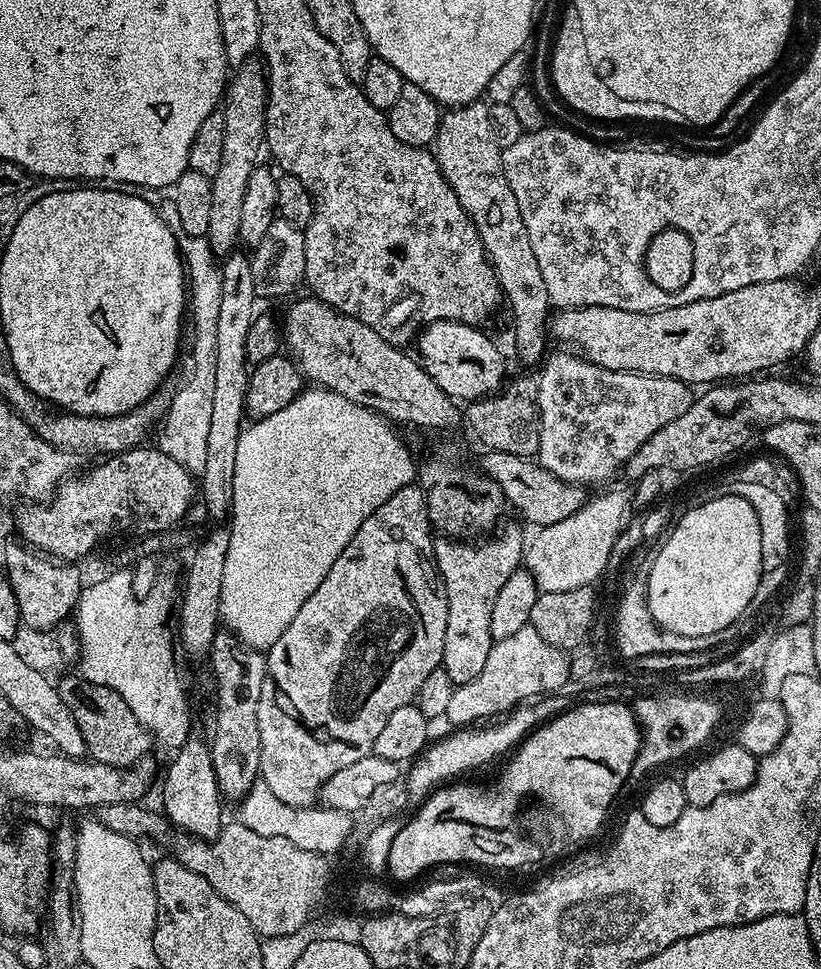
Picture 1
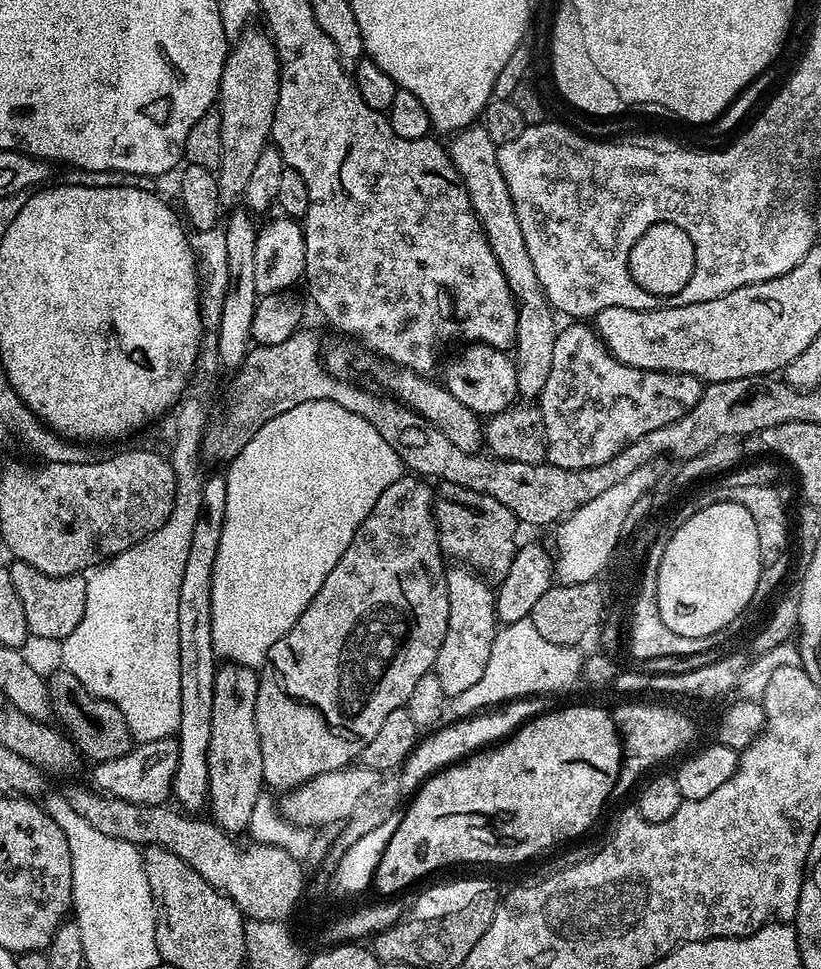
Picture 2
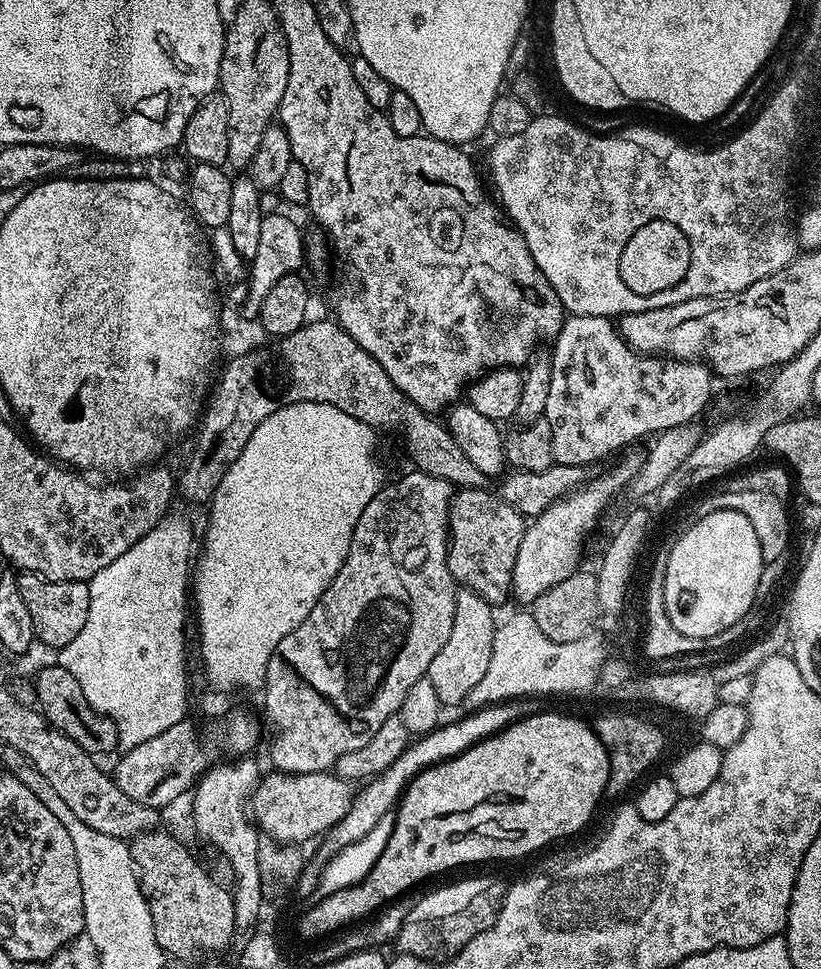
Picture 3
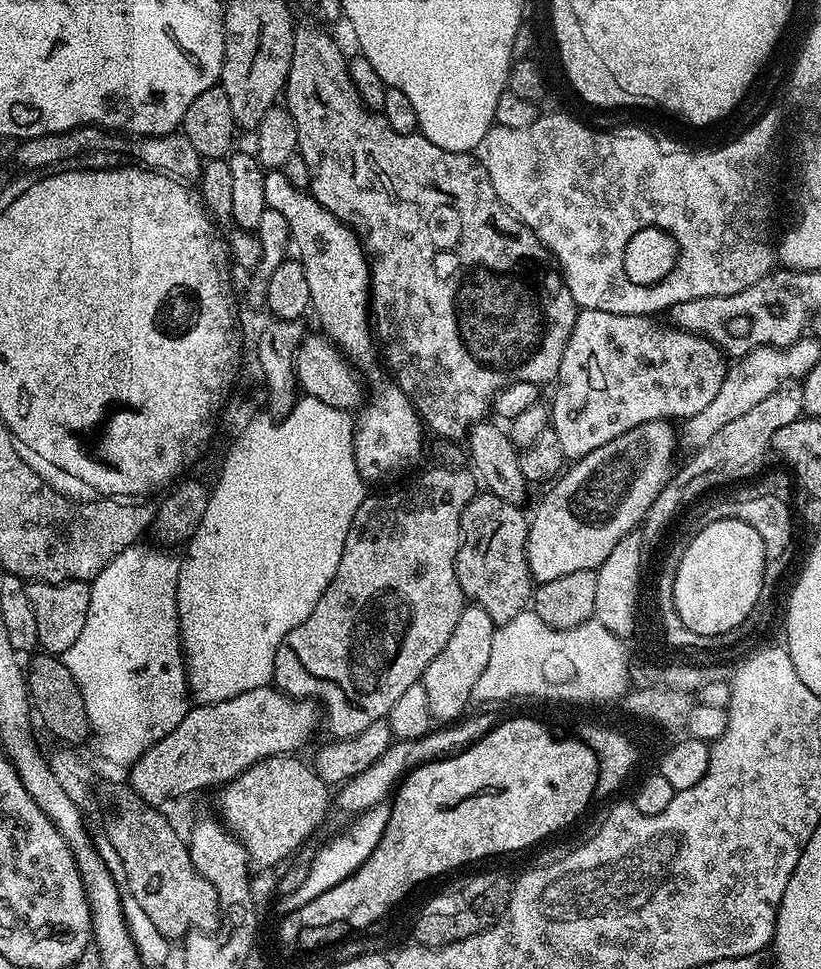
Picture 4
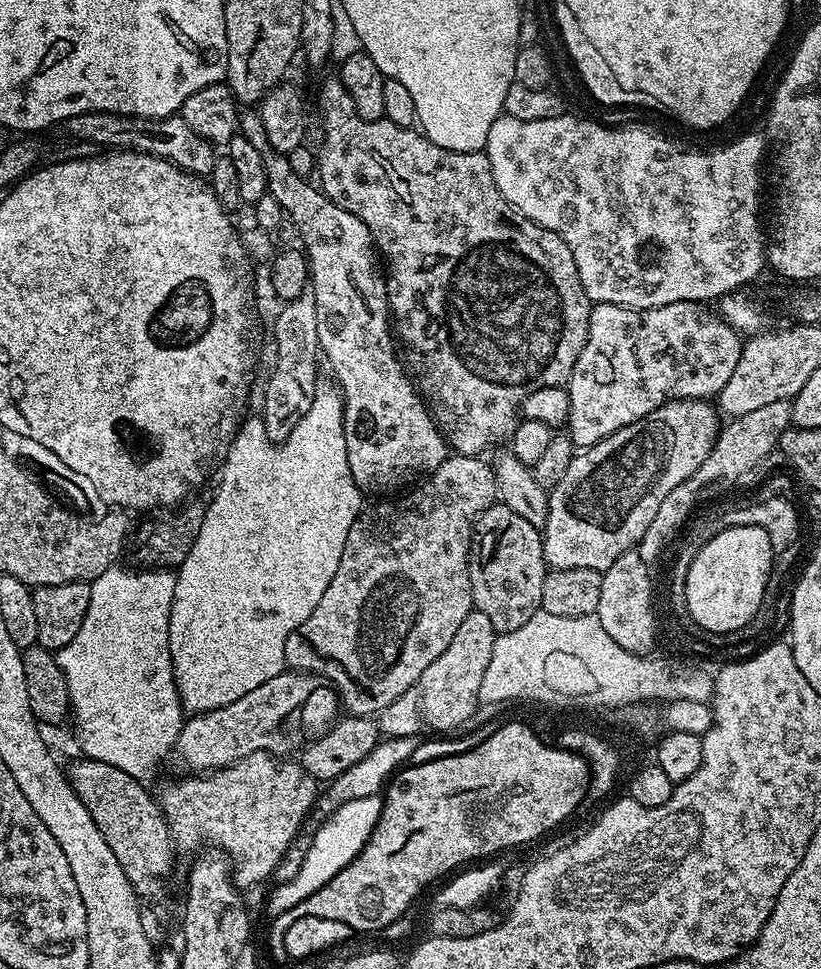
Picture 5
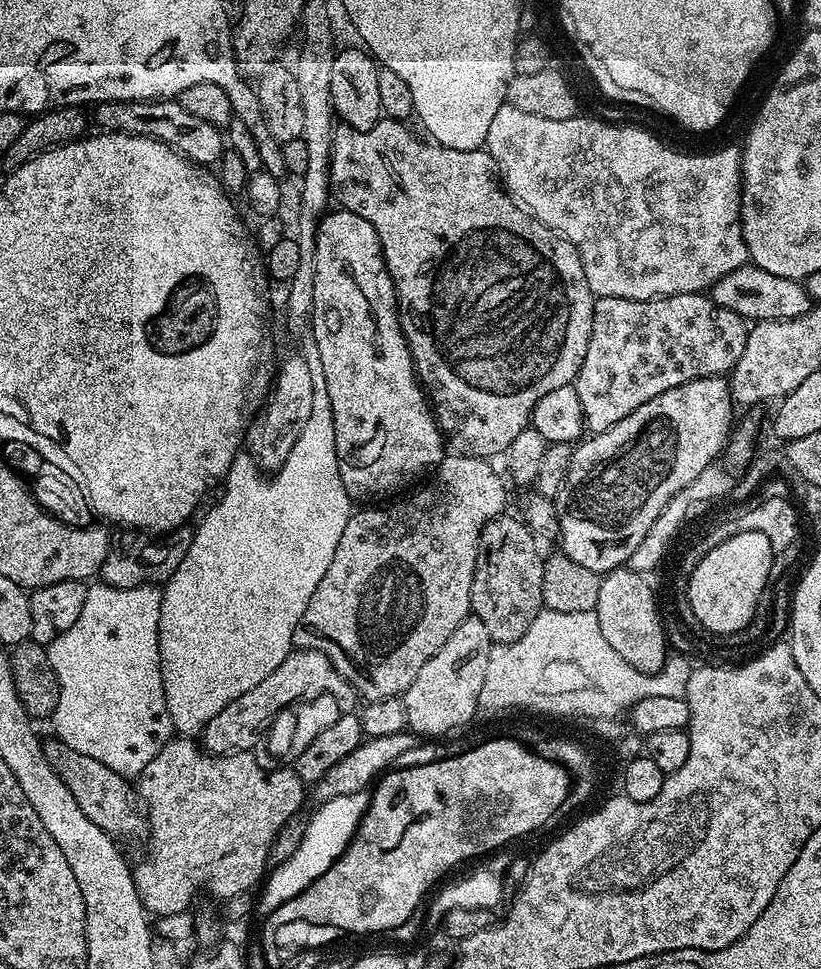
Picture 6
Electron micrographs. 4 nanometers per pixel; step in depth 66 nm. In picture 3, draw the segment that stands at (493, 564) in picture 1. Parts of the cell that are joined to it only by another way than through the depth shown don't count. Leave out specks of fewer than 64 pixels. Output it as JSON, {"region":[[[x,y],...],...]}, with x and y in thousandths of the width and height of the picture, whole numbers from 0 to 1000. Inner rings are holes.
{"region":[[[562,606],[557,610],[553,621],[553,650],[548,650],[548,658],[543,658],[543,667],[538,667],[533,675],[529,675],[529,683],[524,683],[519,699],[524,708],[529,708],[537,728],[564,728],[568,716],[572,716],[572,712],[577,712],[577,708],[582,708],[582,704],[587,704],[587,699],[592,697],[592,690],[597,687],[597,671],[602,667],[602,654],[607,647],[605,637],[599,637],[599,632],[602,632],[600,624],[594,623],[570,606]]]}

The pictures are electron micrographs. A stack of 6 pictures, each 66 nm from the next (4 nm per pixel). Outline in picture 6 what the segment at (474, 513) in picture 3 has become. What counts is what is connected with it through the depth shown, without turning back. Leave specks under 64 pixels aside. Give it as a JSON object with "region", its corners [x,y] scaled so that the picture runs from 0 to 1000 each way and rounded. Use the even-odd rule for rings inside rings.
{"region":[[[611,530],[598,537],[588,545],[585,552],[582,576],[577,590],[577,601],[574,602],[574,633],[582,637],[585,642],[591,643],[600,664],[620,665],[629,663],[646,648],[646,643],[661,628],[660,617],[660,588],[663,576],[655,568],[655,557],[643,542],[632,534],[624,535],[620,530]]]}

